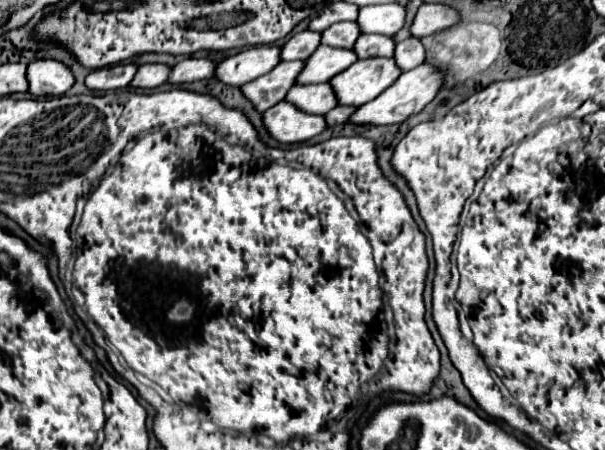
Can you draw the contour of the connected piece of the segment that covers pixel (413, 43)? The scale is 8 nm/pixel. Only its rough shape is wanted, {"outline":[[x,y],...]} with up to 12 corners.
{"outline":[[411,38],[397,44],[403,72],[425,62],[425,46]]}

